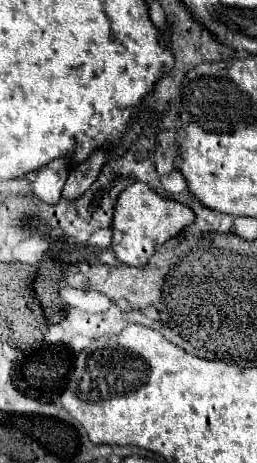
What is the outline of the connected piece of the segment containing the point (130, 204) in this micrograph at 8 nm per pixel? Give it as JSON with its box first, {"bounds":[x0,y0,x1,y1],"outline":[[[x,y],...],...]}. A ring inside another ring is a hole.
{"bounds":[109,182,193,266],"outline":[[[135,182],[127,190],[123,190],[115,202],[115,212],[111,222],[113,238],[109,248],[113,250],[119,262],[129,266],[145,266],[159,244],[177,236],[191,222],[193,222],[193,212],[187,206],[171,198],[159,196],[153,188],[149,188],[143,182]]]}

